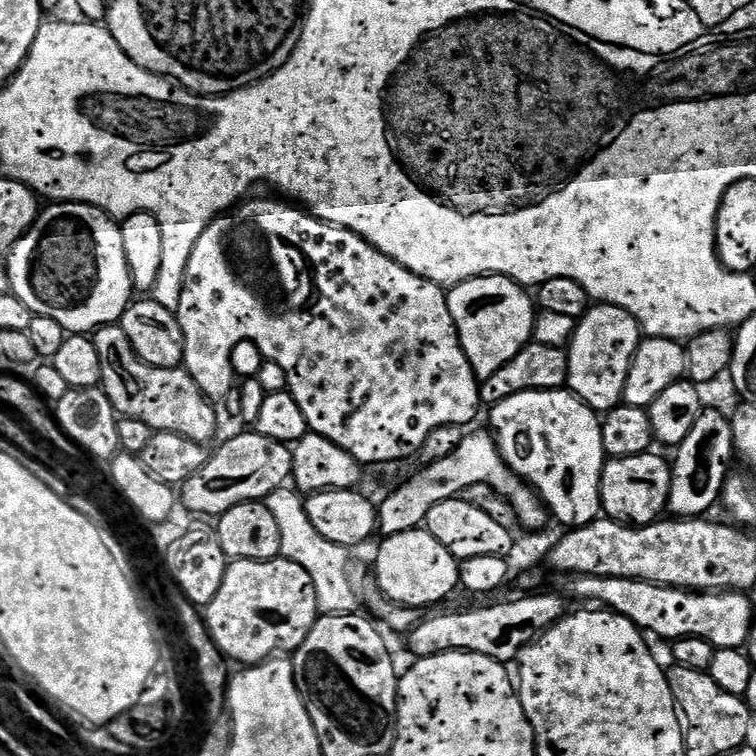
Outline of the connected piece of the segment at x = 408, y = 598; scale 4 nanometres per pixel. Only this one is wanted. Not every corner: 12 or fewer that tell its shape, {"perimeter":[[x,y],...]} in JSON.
{"perimeter":[[423,526],[385,536],[377,584],[423,610],[460,588],[460,561]]}

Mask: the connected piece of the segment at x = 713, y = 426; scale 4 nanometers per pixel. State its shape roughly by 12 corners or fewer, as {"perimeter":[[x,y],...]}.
{"perimeter":[[712,406],[675,449],[667,511],[700,518],[721,503],[736,452]]}

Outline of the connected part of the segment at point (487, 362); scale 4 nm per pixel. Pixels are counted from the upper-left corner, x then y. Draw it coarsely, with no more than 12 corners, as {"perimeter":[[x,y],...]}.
{"perimeter":[[479,276],[447,293],[481,381],[533,339],[525,285]]}

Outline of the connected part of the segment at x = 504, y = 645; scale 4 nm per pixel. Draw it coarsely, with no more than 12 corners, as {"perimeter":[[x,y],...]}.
{"perimeter":[[565,597],[428,616],[413,657],[473,652],[508,666],[564,619]]}

